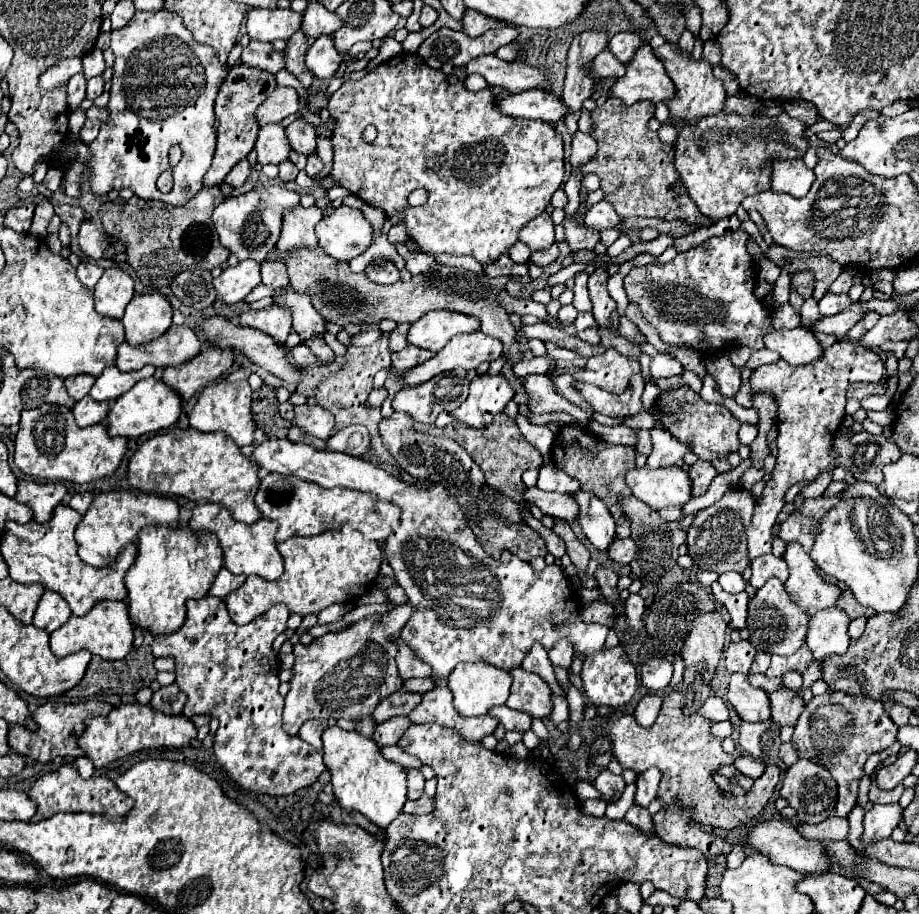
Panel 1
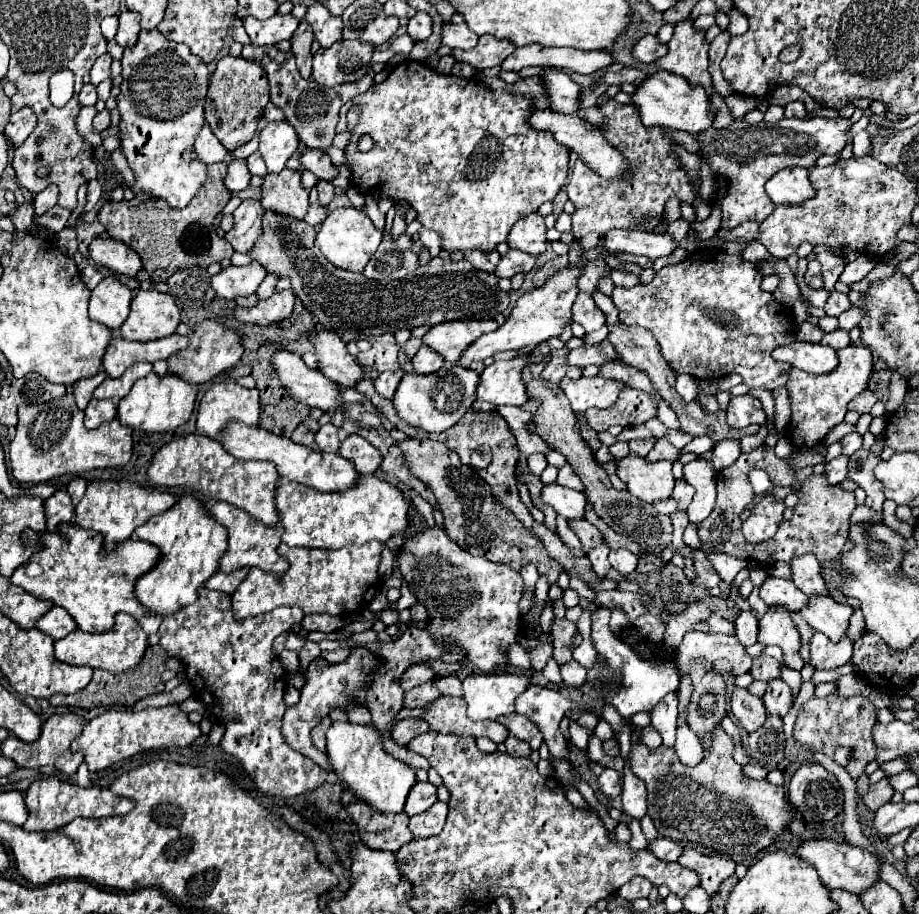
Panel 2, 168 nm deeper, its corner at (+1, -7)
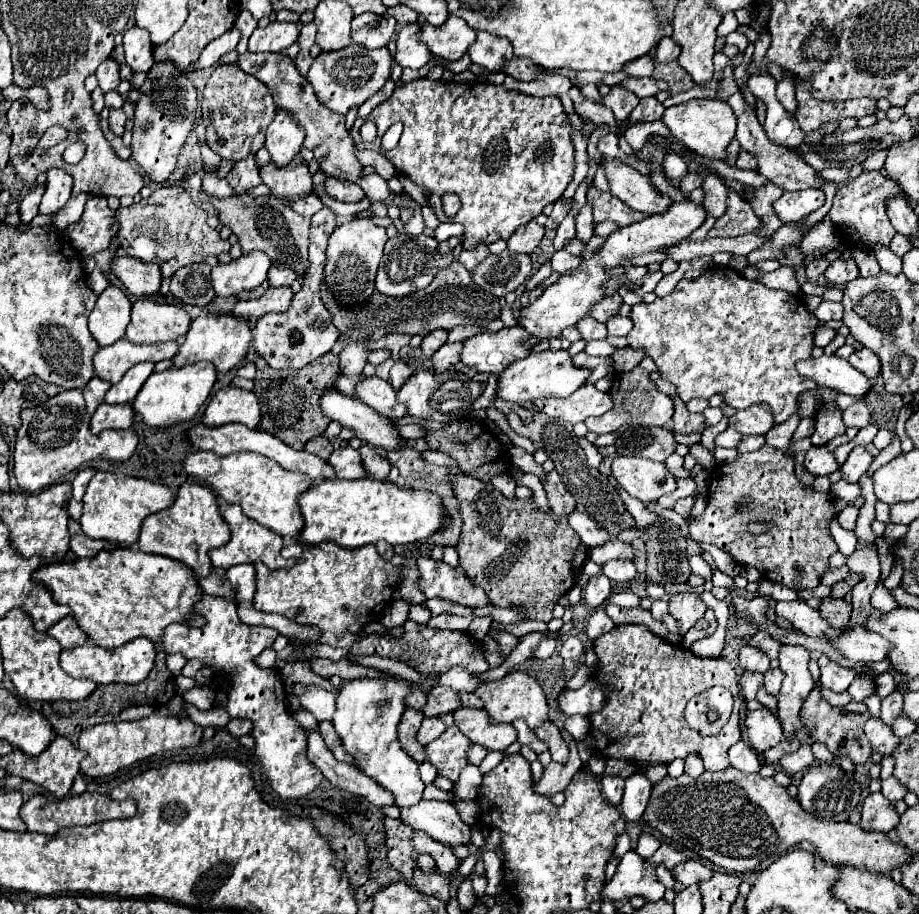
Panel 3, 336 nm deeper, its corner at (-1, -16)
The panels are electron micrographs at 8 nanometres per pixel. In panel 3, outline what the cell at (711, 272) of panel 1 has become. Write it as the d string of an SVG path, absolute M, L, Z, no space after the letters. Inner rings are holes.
M711 268L695 280L681 280L669 296L657 298L653 304L635 304L631 320L635 326L627 334L629 346L645 348L663 378L677 386L677 394L685 402L721 394L733 408L767 404L775 424L781 424L799 410L799 396L817 386L803 378L795 370L795 364L811 358L813 336L823 324L815 320L801 298L797 300L783 290L769 290L759 282L743 278L733 268Z

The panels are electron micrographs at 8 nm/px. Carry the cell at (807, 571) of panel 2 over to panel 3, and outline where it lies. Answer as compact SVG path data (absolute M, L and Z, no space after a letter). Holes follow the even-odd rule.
M825 598L819 612L833 628L843 628L849 622L849 616L851 616L851 604L845 602L845 600Z

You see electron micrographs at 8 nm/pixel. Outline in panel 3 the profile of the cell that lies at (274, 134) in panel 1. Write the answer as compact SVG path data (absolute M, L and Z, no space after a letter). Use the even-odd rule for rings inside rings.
M277 108L273 122L267 128L267 150L277 166L285 166L303 146L303 128L295 124L295 116Z

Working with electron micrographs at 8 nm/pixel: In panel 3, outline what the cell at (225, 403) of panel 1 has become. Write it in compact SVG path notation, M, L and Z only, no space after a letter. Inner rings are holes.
M227 386L217 390L203 412L203 424L223 426L229 422L241 422L249 428L257 428L261 418L257 396L249 390Z

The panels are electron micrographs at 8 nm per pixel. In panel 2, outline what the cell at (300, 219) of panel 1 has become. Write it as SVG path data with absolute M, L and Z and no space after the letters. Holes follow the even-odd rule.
M283 169L281 173L267 173L263 181L263 209L277 215L303 221L309 211L309 193L301 187L299 173Z

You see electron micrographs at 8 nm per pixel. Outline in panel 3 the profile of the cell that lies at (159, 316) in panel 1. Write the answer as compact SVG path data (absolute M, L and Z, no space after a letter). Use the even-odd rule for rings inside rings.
M137 300L131 308L127 340L131 340L133 344L169 342L181 334L187 334L189 324L191 324L189 312L185 312L179 306Z

